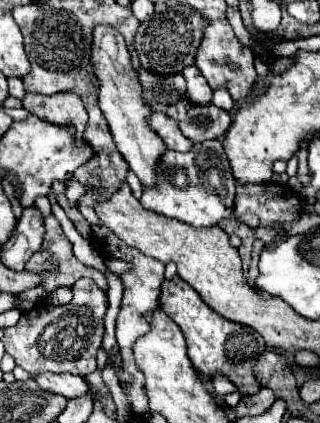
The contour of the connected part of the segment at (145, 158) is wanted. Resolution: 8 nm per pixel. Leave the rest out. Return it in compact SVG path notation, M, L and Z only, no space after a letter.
M97 25L93 29L93 41L91 41L91 65L95 71L95 77L99 81L99 107L103 111L103 117L107 119L107 125L111 129L113 141L117 151L125 157L129 163L129 169L139 177L143 187L153 187L157 181L155 169L167 151L161 137L151 129L149 117L151 109L147 107L143 99L143 89L139 83L139 73L131 65L131 53L125 45L123 35L109 27L109 25Z

